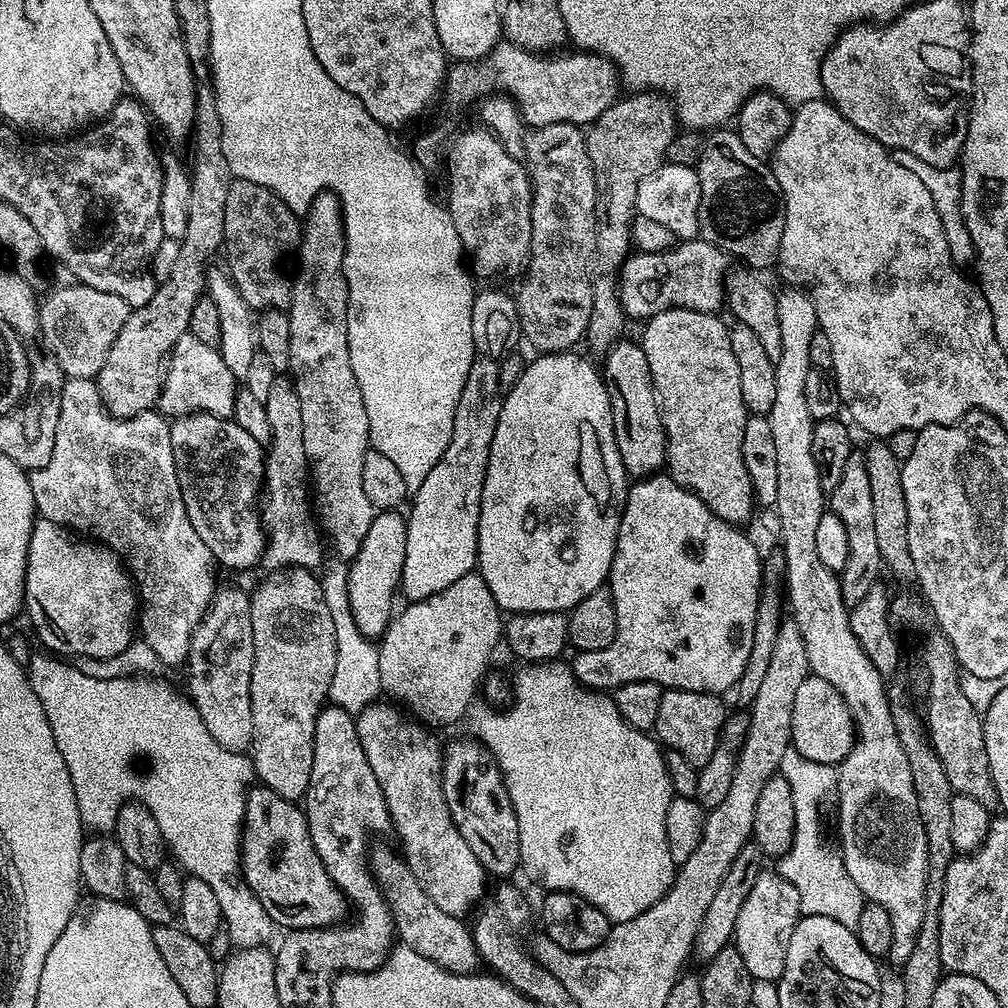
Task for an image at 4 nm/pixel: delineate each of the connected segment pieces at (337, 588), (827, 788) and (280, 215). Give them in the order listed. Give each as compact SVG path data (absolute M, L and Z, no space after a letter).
M339 558L330 560L323 565L318 576L322 594L326 598L326 606L330 609L330 618L334 618L334 638L338 646L338 654L334 658L334 678L330 682L328 700L335 707L358 714L368 705L377 703L382 696L379 647L369 637L364 636L362 630L358 630L358 622L354 622L348 593L349 561Z
M789 746L786 754L782 754L778 775L790 782L796 815L790 850L778 860L780 876L798 890L798 902L803 915L834 918L842 922L842 926L854 930L858 926L858 914L862 914L866 901L858 886L854 886L854 878L846 874L843 855L833 845L833 849L828 845L824 837L824 824L820 821L820 807L831 792L833 795L838 784L837 769L830 764L810 762L810 758L802 758L796 748Z
M233 179L230 194L226 194L222 252L228 255L228 275L252 310L284 310L291 304L293 277L288 255L297 251L301 239L301 221L282 198L266 190L266 186L258 186L258 182Z

